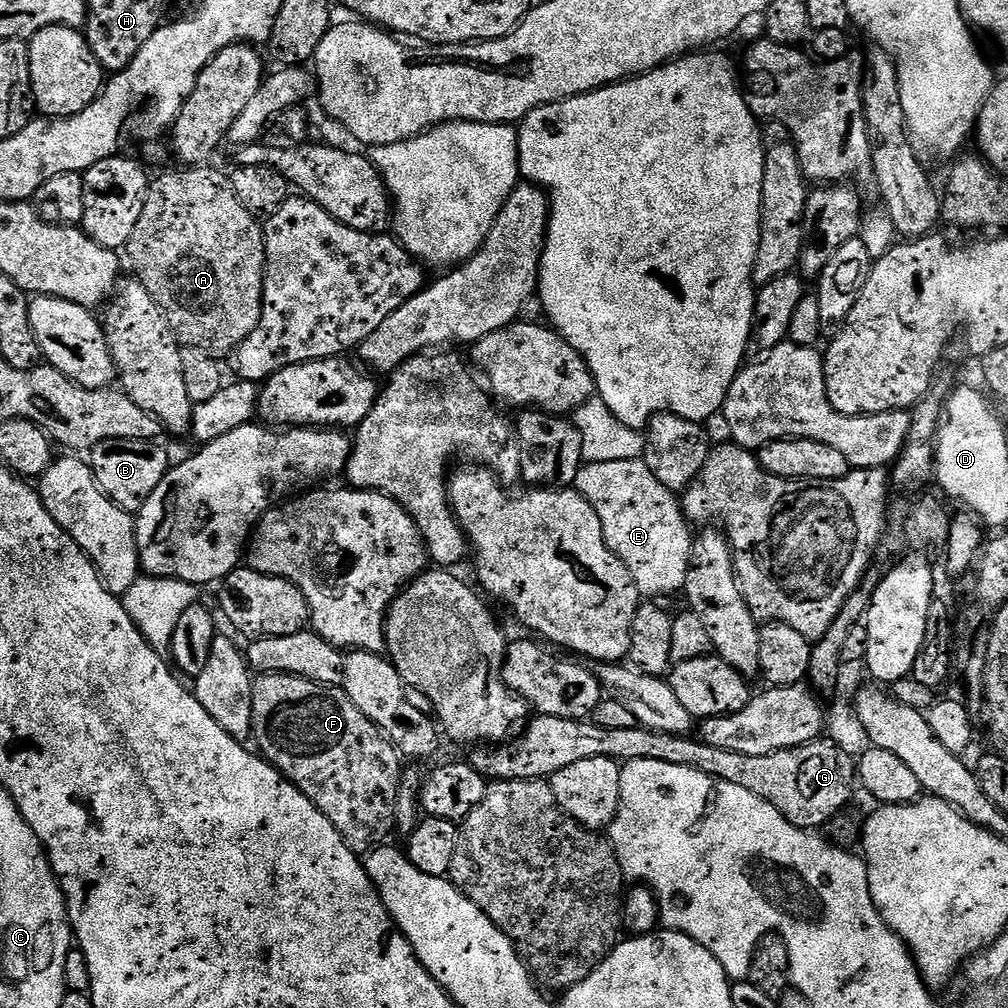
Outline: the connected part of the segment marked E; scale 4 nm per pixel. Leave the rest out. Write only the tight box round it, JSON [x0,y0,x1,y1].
[574,459,694,600]

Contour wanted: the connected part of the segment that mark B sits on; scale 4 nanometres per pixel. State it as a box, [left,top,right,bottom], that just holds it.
[90,440,168,514]

